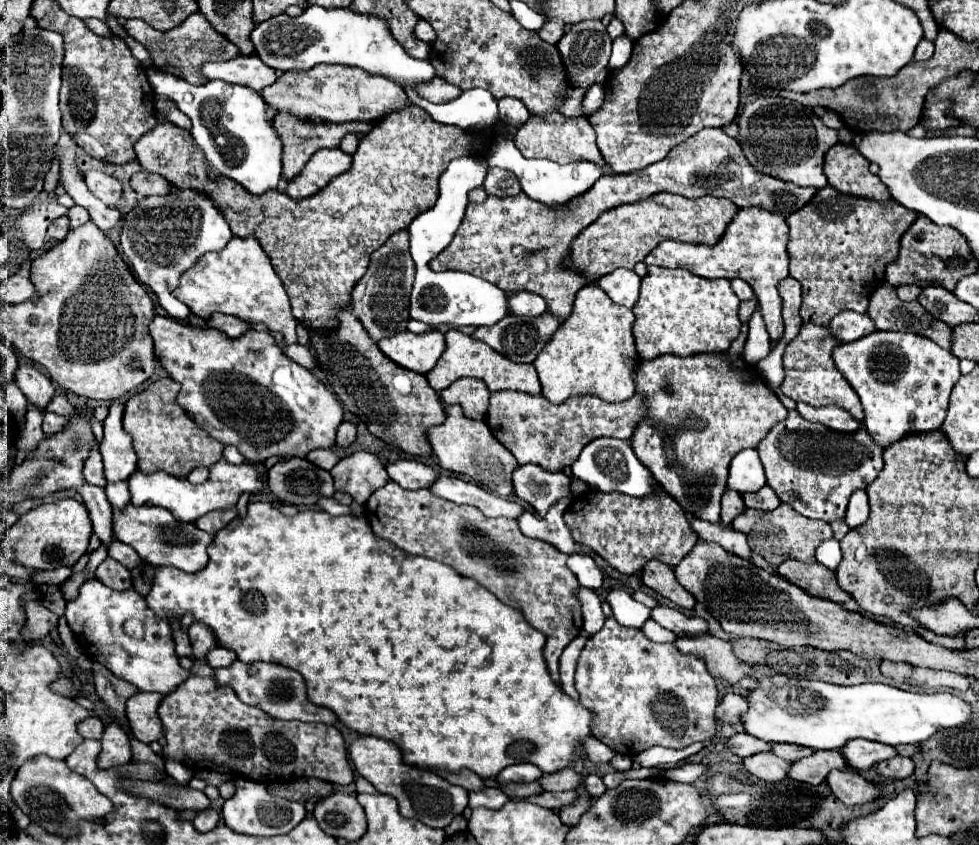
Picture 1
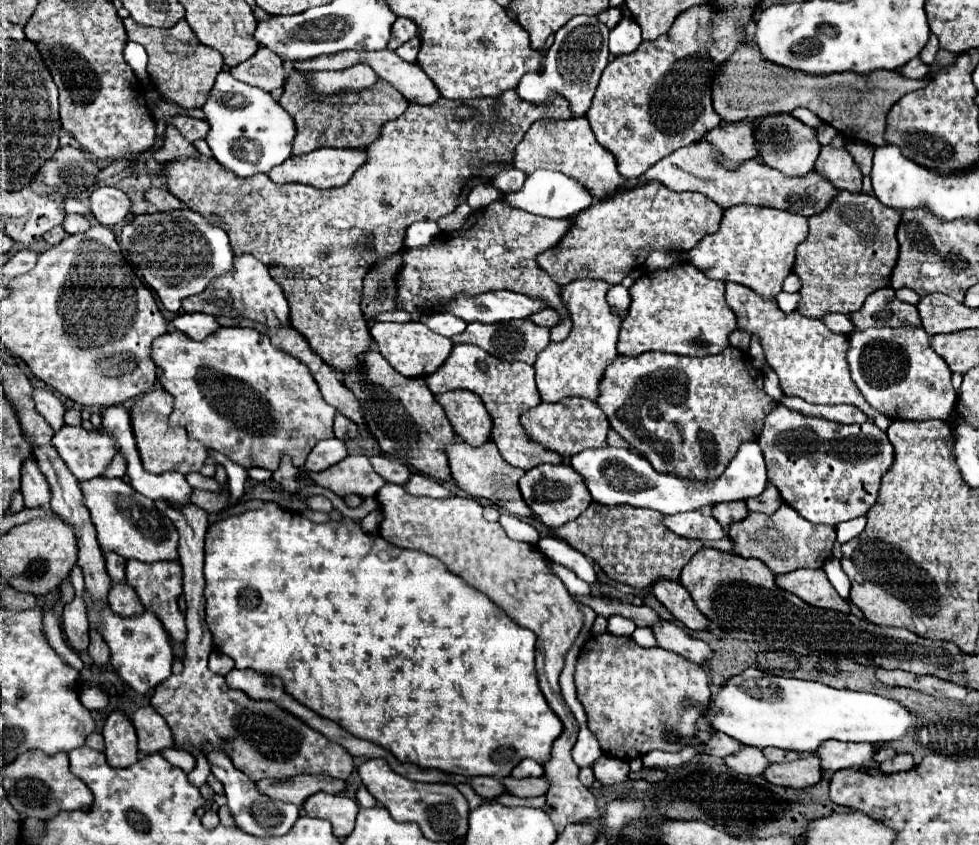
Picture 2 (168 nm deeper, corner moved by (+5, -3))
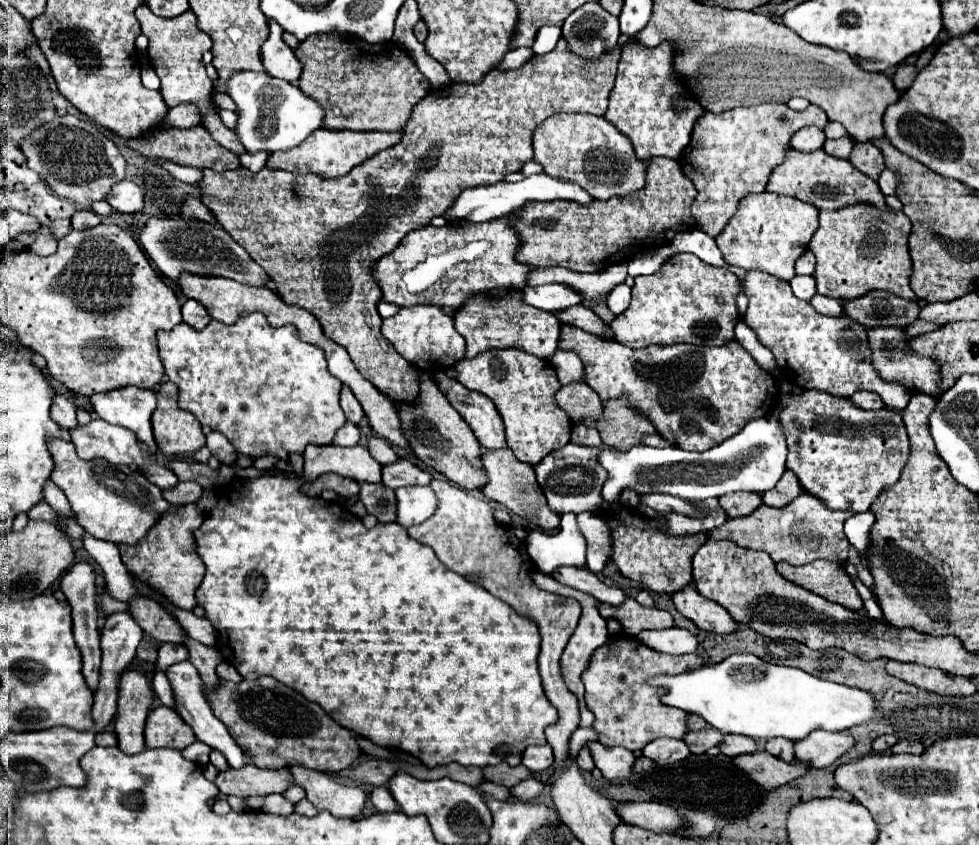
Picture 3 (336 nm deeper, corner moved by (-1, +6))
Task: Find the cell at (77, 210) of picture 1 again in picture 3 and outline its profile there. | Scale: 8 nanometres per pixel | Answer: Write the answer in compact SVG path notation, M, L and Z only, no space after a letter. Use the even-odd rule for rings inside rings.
M77 210L75 216L71 218L71 224L75 230L85 230L85 228L95 228L101 224L101 218L93 210Z

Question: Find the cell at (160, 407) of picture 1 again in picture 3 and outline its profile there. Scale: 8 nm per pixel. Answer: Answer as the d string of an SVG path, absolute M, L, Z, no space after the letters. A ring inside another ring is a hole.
M163 382L157 390L157 410L153 412L153 434L165 456L191 454L205 446L205 434L197 418L177 406L177 386Z

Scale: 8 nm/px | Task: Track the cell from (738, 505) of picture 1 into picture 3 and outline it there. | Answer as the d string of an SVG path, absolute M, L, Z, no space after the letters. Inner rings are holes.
M733 492L719 498L719 506L727 512L729 518L749 516L761 504L761 496L757 492Z

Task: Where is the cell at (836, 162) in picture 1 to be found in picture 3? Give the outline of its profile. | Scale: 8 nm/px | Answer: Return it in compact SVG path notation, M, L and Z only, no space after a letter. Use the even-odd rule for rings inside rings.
M843 136L839 140L825 140L823 150L831 156L837 156L837 158L849 158L853 144L855 144L855 140L851 136Z

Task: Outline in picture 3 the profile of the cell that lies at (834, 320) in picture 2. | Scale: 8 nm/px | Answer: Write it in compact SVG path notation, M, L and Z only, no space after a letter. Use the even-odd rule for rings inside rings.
M815 294L809 304L811 304L819 314L827 314L827 316L841 316L841 314L843 314L841 302L839 302L839 300L833 300L833 298L825 298L823 294Z

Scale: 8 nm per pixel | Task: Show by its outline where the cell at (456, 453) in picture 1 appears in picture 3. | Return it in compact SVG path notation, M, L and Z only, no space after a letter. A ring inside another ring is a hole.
M503 448L503 450L485 452L483 454L483 468L487 470L487 476L489 476L489 484L481 490L485 494L485 498L505 506L511 514L515 514L519 518L527 518L529 524L535 524L543 530L555 530L559 526L561 518L555 516L555 512L547 506L547 500L545 500L543 492L539 490L535 470L531 464L517 460L509 448Z

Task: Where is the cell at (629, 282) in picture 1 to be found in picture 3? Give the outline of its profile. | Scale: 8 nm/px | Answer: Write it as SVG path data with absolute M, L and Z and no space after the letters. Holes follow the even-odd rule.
M619 284L615 286L615 290L611 290L611 294L607 296L607 308L619 316L629 308L631 302L631 288L627 284Z

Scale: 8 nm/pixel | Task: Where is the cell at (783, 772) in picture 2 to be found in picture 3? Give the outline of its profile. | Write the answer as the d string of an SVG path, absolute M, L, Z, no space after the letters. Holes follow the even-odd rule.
M755 752L755 754L741 754L733 758L733 766L749 776L749 780L763 790L775 790L793 778L799 778L809 770L807 762L787 764L769 752Z

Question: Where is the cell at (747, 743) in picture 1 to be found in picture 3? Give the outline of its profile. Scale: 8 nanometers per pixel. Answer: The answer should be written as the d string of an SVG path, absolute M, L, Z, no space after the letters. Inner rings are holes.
M703 728L699 732L687 732L683 736L685 744L689 746L689 750L693 754L705 754L709 748L717 746L721 742L721 738L723 738L723 734L715 728Z

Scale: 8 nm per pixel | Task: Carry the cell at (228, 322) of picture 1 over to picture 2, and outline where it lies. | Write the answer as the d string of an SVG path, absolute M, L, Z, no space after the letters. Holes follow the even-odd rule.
M185 313L173 321L173 327L183 331L195 341L203 341L207 335L219 329L219 323L213 315L207 315L207 313Z

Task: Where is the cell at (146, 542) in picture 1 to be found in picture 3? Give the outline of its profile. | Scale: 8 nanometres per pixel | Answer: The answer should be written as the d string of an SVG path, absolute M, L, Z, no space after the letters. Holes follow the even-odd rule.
M49 438L49 452L55 460L51 480L65 492L75 522L79 522L79 526L83 526L83 530L93 538L113 544L137 544L159 516L173 508L161 496L161 490L131 466L115 466L103 458L91 462L81 460L75 446L61 438Z

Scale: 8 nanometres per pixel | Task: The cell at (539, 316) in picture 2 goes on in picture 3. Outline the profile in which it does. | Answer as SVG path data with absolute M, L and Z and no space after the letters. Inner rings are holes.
M573 306L573 308L567 308L563 312L557 312L557 318L561 322L569 322L585 332L591 332L599 338L609 338L609 340L615 340L615 334L611 332L609 324L605 324L599 316L595 316L593 310L585 308L585 306Z

